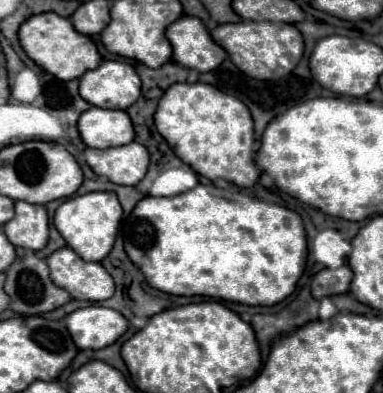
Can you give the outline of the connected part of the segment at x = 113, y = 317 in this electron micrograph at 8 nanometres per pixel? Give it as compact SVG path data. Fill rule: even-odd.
M87 306L67 318L69 334L79 350L101 350L111 346L127 330L127 320L113 308Z

